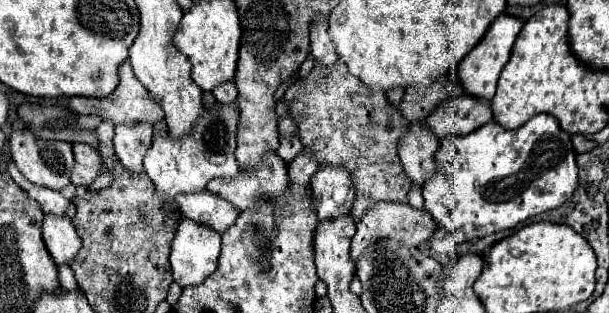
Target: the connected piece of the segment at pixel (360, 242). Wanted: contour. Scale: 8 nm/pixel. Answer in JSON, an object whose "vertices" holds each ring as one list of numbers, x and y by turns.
{"vertices":[[379,202,375,208,367,210,363,218,357,220,357,232,351,240,351,260,357,262,363,252,369,250,369,246,377,240,395,240,403,246,419,246,421,242,427,242,431,234,435,232,435,220,425,210,415,210,409,204,401,202]]}

